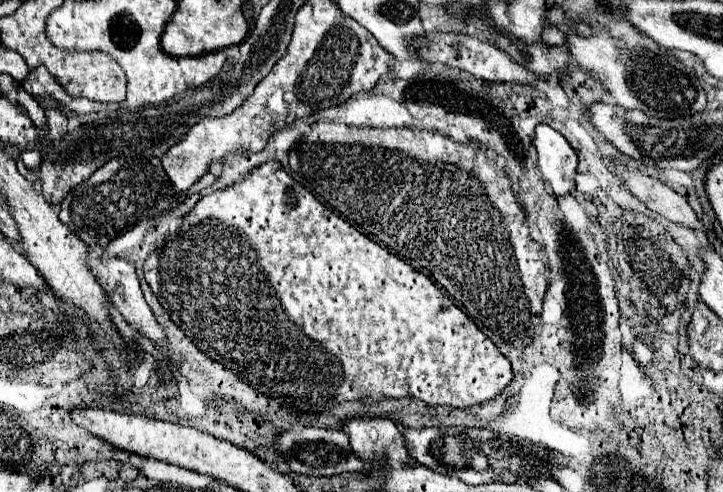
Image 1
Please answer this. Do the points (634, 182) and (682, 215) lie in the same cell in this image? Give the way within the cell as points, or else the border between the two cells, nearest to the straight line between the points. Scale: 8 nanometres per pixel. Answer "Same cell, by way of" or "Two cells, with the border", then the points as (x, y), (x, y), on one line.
Same cell, by way of (658, 193)

